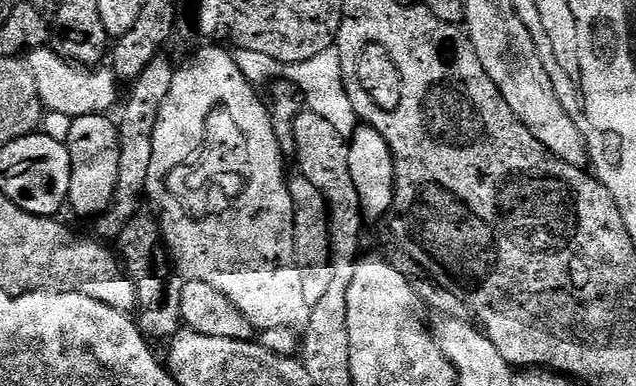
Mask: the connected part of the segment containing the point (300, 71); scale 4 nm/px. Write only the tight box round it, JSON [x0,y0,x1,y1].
[232,45,358,139]

